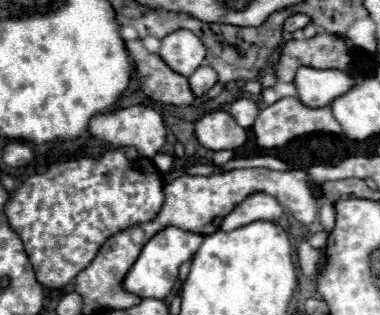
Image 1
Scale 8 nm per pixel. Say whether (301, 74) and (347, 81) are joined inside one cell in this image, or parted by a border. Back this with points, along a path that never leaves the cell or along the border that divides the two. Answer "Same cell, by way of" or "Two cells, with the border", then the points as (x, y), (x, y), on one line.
Same cell, by way of (324, 82)

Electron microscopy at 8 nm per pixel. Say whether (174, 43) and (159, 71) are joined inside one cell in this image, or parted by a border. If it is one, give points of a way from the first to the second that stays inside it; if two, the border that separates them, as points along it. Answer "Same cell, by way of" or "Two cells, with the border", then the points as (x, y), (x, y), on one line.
Two cells, with the border (157, 52), (172, 71), (176, 71), (176, 73), (180, 73), (180, 75), (188, 78)

